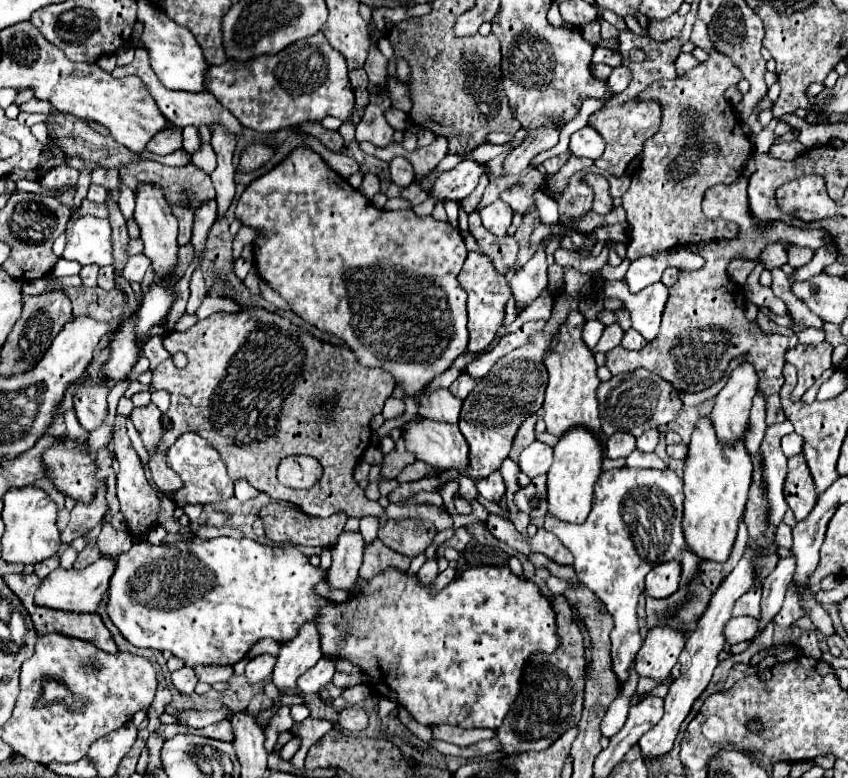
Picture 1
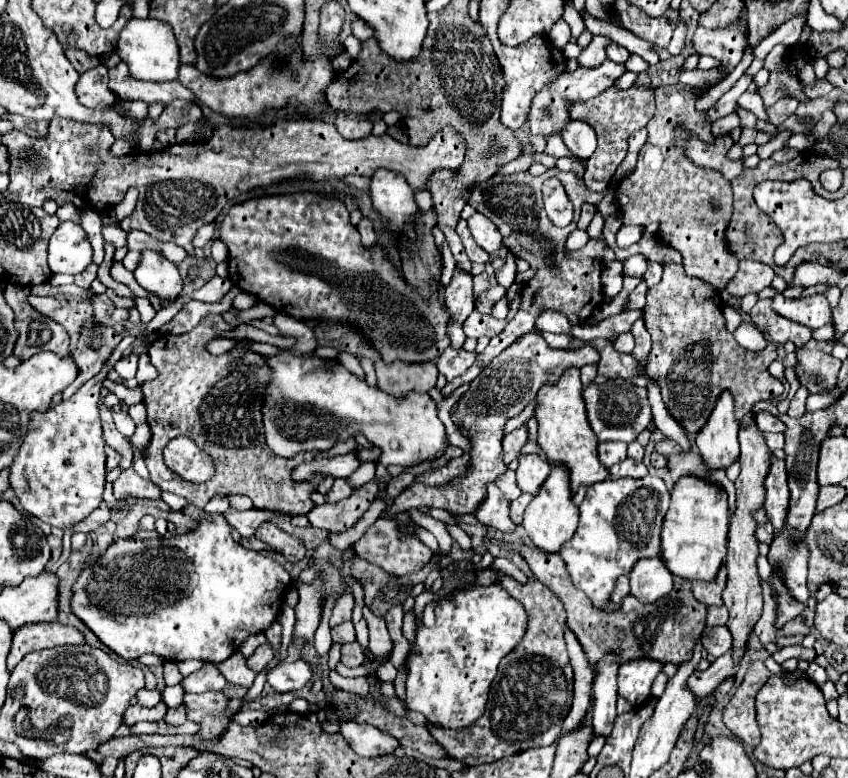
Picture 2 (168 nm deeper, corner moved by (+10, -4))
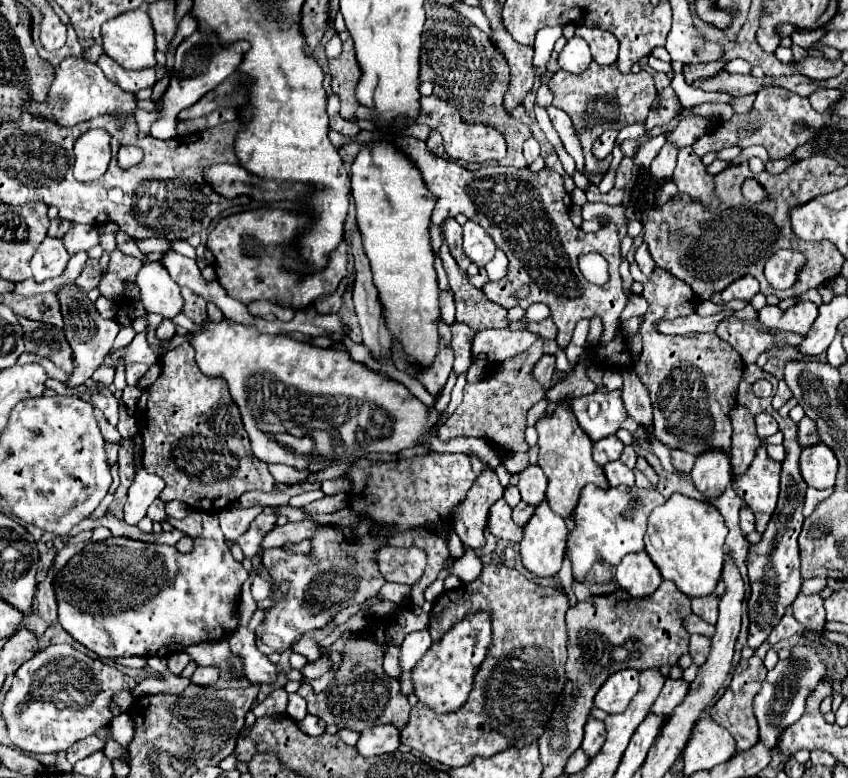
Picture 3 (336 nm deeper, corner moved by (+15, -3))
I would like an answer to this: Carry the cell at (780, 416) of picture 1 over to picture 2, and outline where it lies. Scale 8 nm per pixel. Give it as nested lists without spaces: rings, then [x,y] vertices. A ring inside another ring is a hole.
[[[767,411],[757,413],[757,415],[755,415],[755,423],[757,423],[757,427],[759,427],[763,433],[765,433],[765,431],[785,431],[785,423],[783,423],[779,417],[775,417],[775,415],[767,413]]]

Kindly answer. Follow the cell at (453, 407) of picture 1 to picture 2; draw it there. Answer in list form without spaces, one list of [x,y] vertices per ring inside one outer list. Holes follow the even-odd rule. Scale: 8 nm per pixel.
[[[383,359],[375,361],[375,373],[379,389],[395,397],[403,397],[409,391],[427,393],[431,387],[435,387],[439,375],[435,363],[431,361],[409,365],[405,361],[385,363]]]

